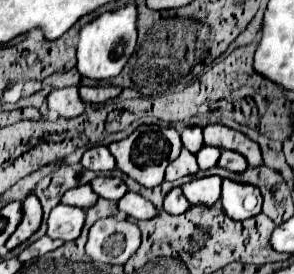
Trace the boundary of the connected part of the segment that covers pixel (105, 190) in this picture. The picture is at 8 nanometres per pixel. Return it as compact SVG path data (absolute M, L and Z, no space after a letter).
M99 176L91 182L91 186L101 198L107 198L111 202L119 202L127 192L125 182L121 178L113 178L113 176Z

